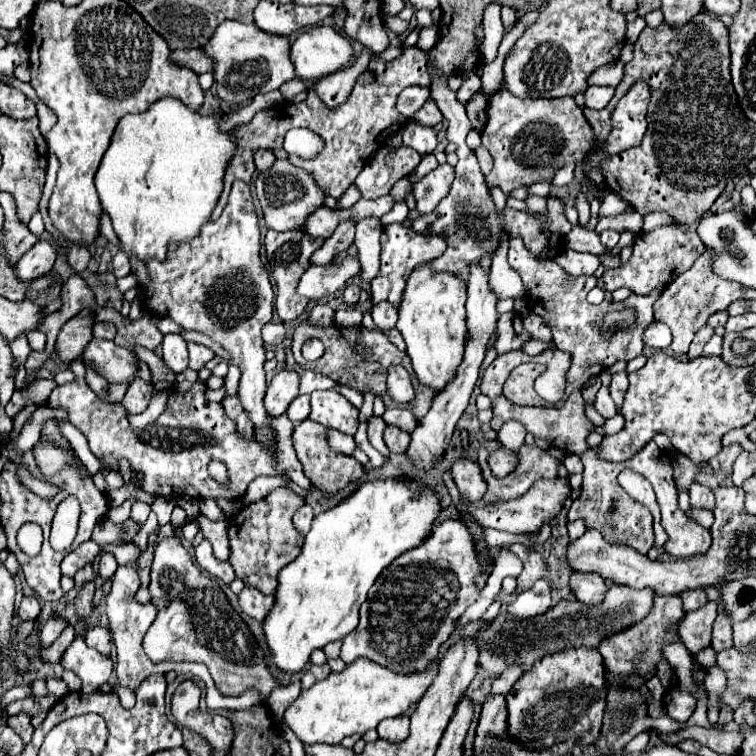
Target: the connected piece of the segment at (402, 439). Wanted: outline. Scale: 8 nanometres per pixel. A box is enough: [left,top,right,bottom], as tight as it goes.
[384,426,410,452]

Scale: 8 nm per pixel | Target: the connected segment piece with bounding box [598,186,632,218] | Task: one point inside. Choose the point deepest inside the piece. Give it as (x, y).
(611, 205)

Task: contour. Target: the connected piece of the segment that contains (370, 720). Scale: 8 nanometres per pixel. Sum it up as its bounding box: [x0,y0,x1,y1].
[286,658,440,744]

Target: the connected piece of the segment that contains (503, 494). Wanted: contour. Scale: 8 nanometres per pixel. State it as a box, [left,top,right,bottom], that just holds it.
[478,440,560,504]

